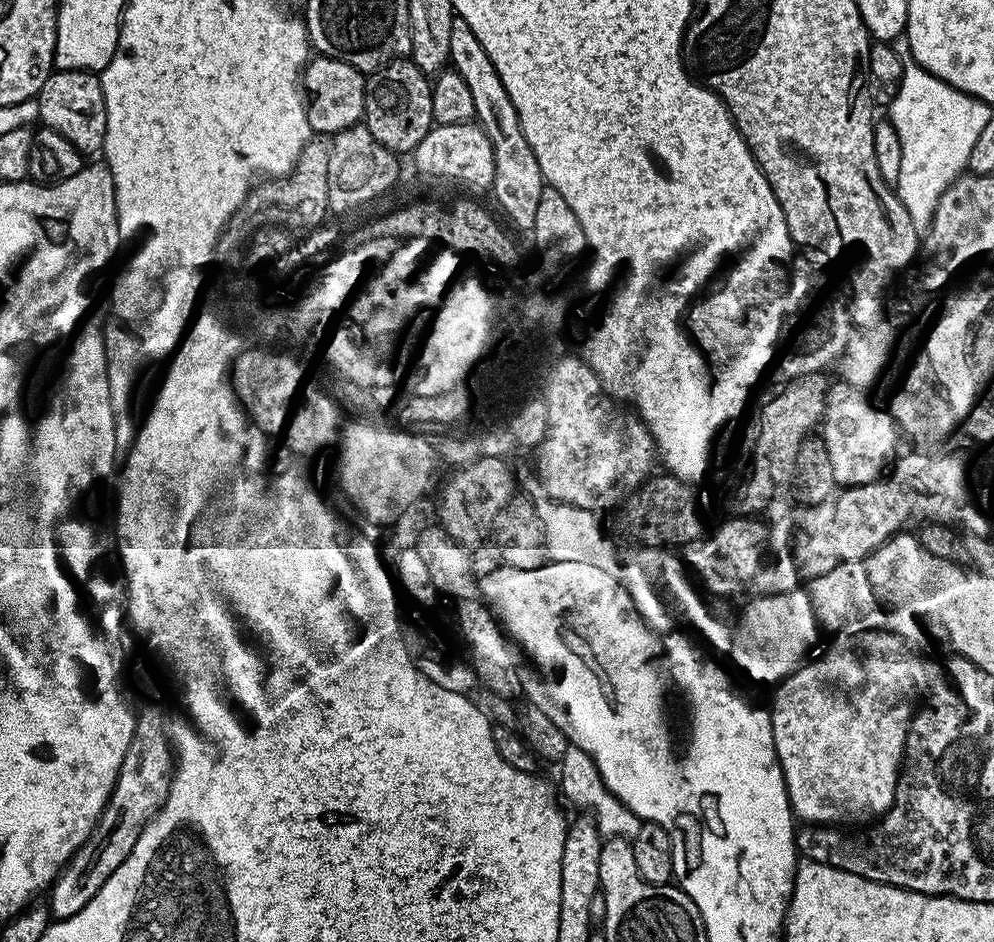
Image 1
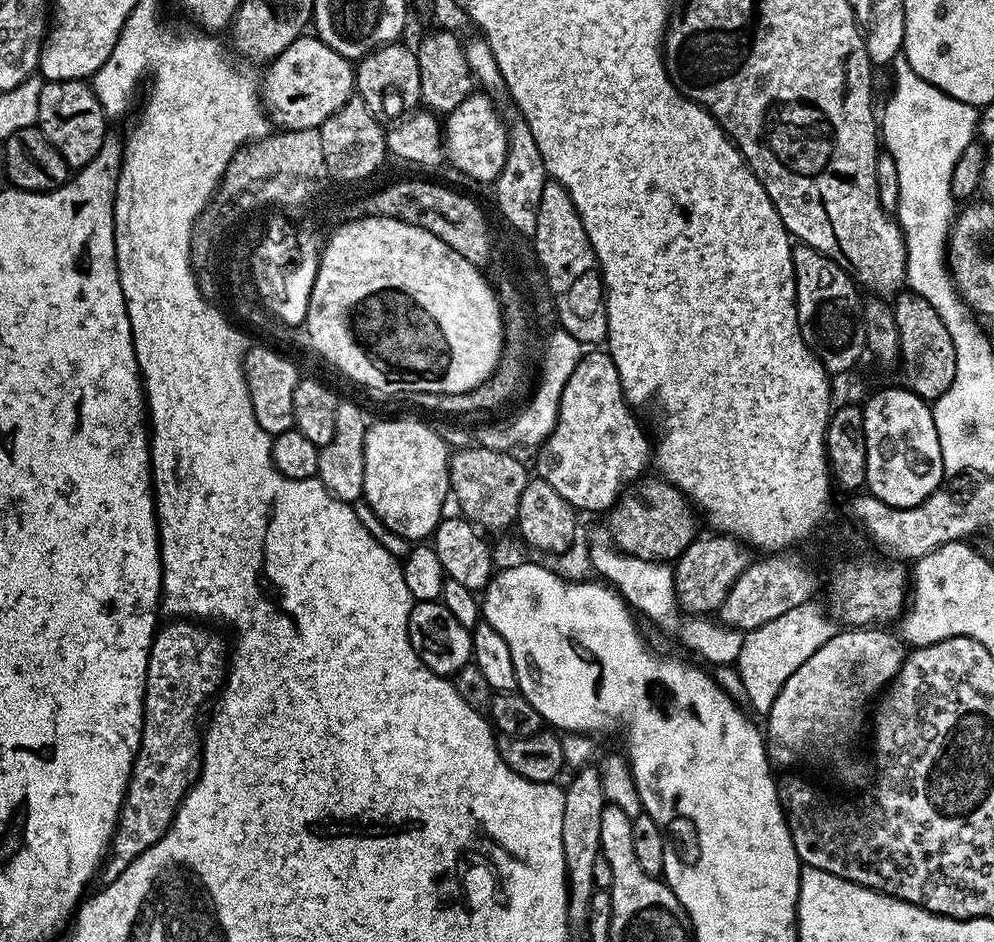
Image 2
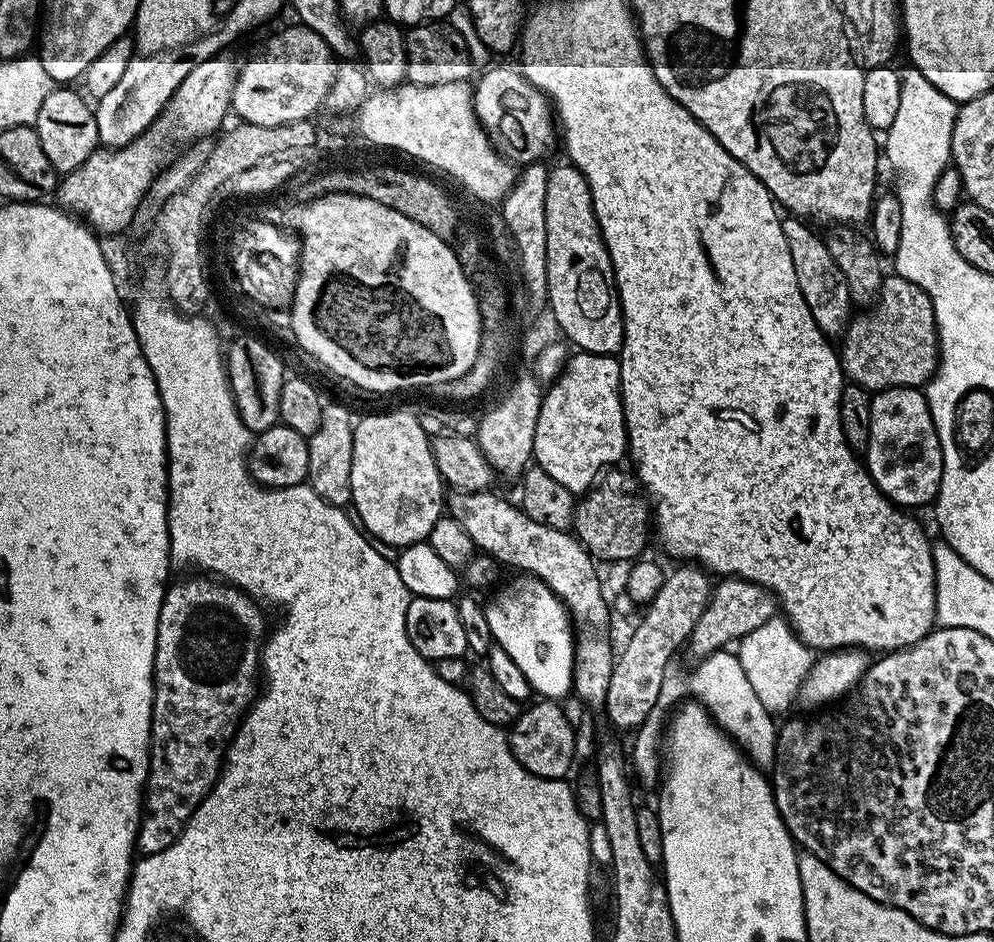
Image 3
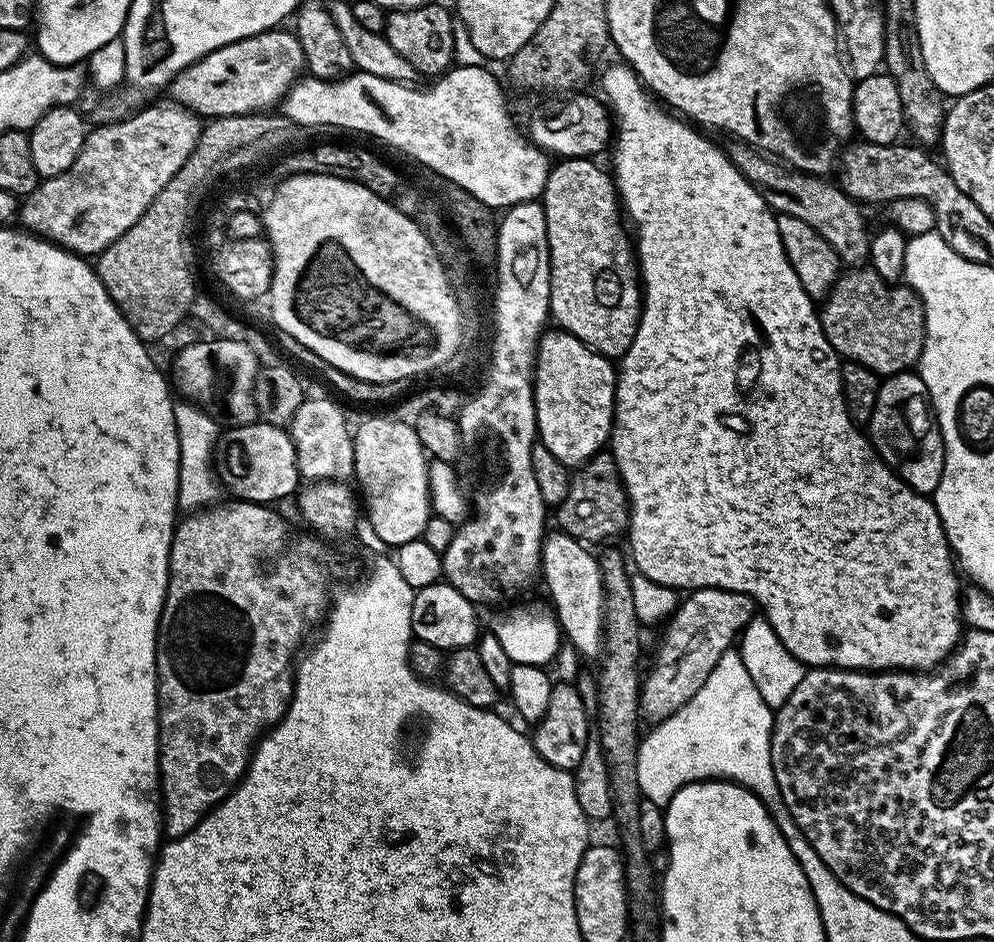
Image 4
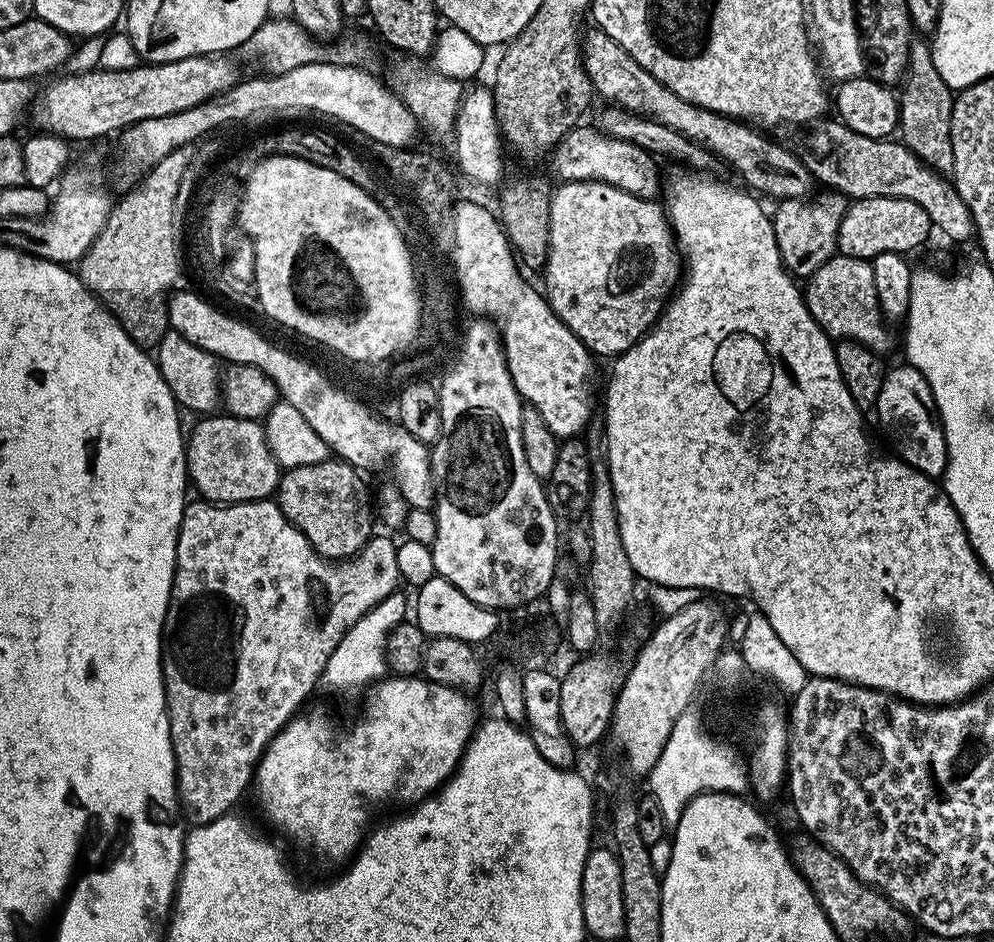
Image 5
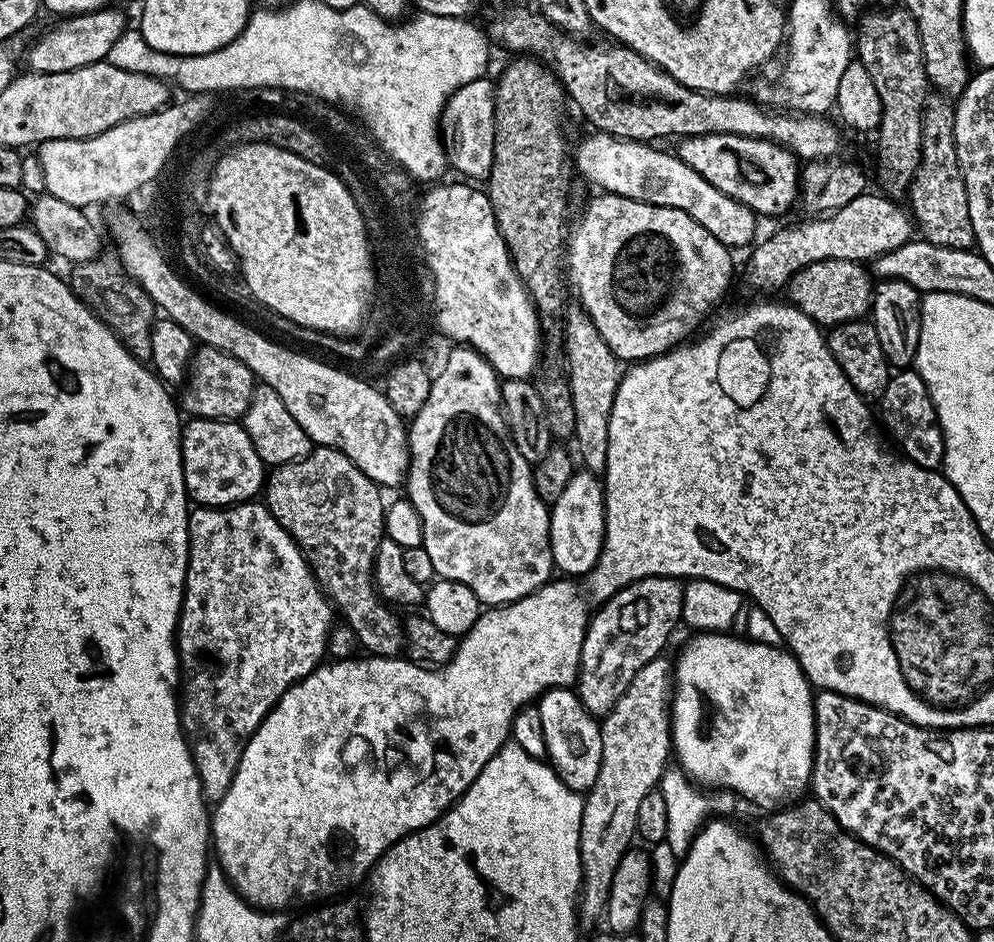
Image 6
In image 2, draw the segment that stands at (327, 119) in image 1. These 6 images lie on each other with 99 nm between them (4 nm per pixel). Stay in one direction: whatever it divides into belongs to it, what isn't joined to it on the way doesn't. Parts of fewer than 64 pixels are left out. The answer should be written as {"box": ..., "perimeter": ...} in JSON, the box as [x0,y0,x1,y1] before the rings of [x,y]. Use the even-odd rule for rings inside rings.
{"box":[259,34,356,130],"perimeter":[[[305,34],[299,36],[282,54],[278,54],[275,60],[267,65],[268,73],[263,73],[259,81],[260,98],[262,107],[270,117],[273,125],[279,126],[284,130],[306,130],[307,128],[319,128],[330,114],[334,114],[354,95],[356,87],[356,73],[353,61],[344,56],[339,56],[326,42],[322,42],[320,37],[315,34]]]}

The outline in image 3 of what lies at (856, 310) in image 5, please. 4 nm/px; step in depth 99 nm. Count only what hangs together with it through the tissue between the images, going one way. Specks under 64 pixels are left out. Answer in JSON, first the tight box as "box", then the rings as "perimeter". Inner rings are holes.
{"box":[838,274,940,394],"perimeter":[[[895,274],[885,275],[876,303],[849,320],[842,343],[838,355],[845,377],[873,394],[887,388],[923,389],[940,364],[940,339],[930,298],[914,282]]]}

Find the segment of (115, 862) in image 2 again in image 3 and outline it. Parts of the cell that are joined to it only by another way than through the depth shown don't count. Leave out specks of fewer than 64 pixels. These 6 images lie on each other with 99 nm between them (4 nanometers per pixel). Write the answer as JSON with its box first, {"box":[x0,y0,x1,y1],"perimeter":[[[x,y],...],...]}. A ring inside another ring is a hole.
{"box":[135,574,266,856],"perimeter":[[[204,574],[193,576],[196,576],[193,580],[180,580],[165,591],[164,605],[158,614],[152,693],[152,750],[148,754],[148,782],[135,843],[144,856],[158,854],[166,850],[166,846],[174,846],[194,810],[220,779],[228,745],[244,719],[244,713],[252,707],[252,701],[258,695],[258,673],[262,668],[262,645],[266,639],[261,605],[245,592],[219,579]]]}

